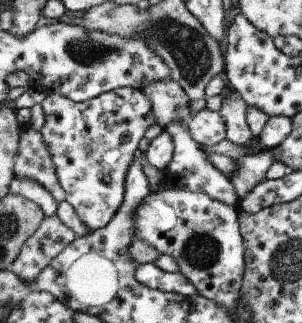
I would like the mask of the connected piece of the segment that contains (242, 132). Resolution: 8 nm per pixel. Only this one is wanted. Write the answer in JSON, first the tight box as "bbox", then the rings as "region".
{"bbox":[217,94,252,144],"region":[[[236,94],[223,98],[217,111],[225,125],[225,139],[234,144],[246,144],[252,139],[245,120],[247,105]]]}

